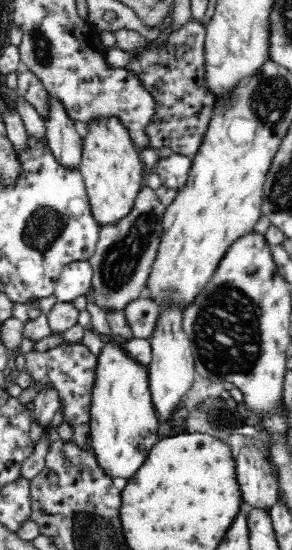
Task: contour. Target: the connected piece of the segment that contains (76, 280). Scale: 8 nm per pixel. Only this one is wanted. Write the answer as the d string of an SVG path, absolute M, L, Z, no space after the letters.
M89 260L68 263L58 277L54 295L58 302L72 303L77 297L89 293L92 287L93 268Z

